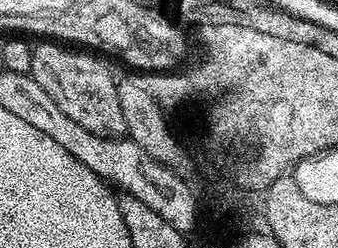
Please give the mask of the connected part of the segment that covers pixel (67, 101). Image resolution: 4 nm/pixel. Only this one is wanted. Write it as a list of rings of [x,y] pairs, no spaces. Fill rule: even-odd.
[[[55,40],[40,41],[40,46],[36,45],[33,49],[33,64],[31,65],[30,75],[53,96],[53,104],[65,112],[65,116],[70,116],[81,124],[81,128],[86,128],[88,132],[93,132],[102,138],[122,138],[127,133],[125,117],[121,112],[121,99],[118,95],[118,81],[116,75],[111,75],[111,70],[102,62],[102,57],[96,56],[91,52],[80,52],[75,48],[68,48]]]

